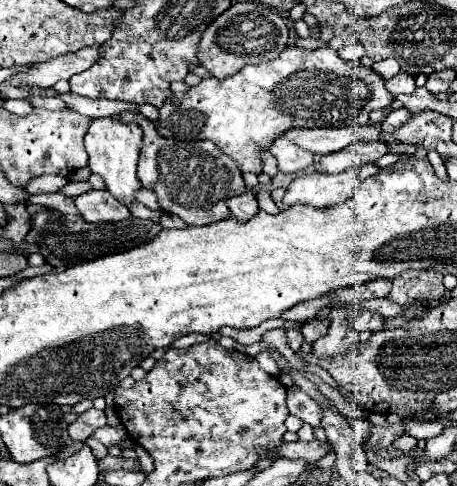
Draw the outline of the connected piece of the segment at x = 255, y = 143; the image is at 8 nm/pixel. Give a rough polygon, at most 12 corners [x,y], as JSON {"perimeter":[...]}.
{"perimeter":[[332,47],[208,77],[158,135],[214,141],[242,173],[290,129],[366,125],[394,95]]}

